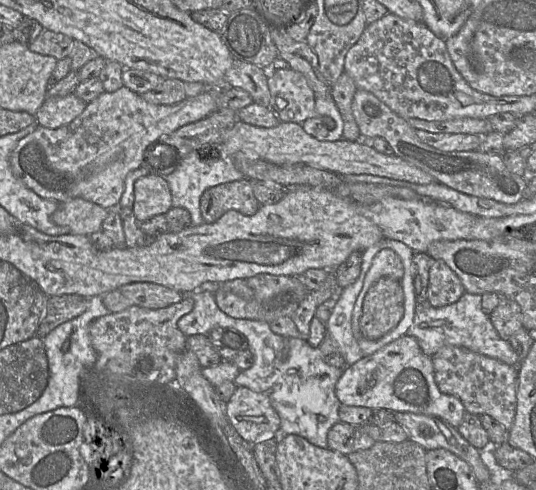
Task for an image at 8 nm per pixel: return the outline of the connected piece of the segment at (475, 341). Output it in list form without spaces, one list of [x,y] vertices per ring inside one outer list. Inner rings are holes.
[[[465,292],[457,302],[443,307],[417,304],[417,310],[407,335],[415,337],[422,352],[429,357],[444,346],[454,345],[512,366],[519,366],[519,359],[509,341],[498,335],[489,315],[482,309],[480,294]]]

